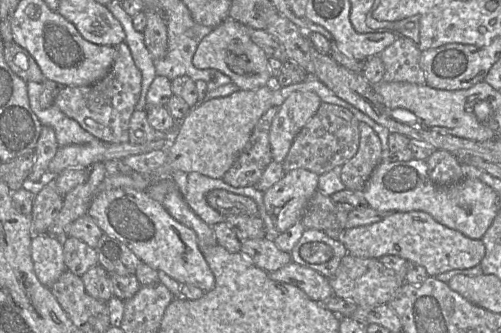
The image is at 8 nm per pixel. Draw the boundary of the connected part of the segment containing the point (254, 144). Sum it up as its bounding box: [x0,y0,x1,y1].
[222,107,279,187]

